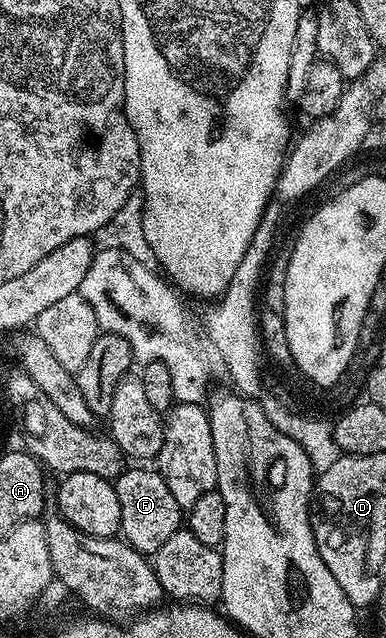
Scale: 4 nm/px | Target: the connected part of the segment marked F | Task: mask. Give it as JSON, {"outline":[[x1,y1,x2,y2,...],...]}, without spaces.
{"outline":[[130,466,117,476,113,488,119,497,120,534,124,542,141,552,142,555,146,557,156,555,163,541,171,537,171,533,182,530,183,509,179,501,175,501,171,489,167,489,167,481,161,476,160,471,152,466]]}

